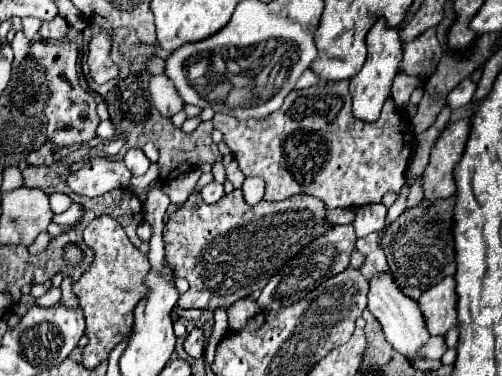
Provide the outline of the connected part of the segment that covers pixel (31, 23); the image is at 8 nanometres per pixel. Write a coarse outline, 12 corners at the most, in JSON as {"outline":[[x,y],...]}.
{"outline":[[23,18],[21,28],[27,38],[35,38],[41,22]]}

